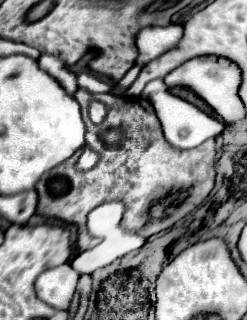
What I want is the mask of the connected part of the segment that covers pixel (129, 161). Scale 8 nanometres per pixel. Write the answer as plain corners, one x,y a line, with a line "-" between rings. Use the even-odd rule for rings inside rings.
78,88
74,98
82,110
88,146
96,148
100,152
100,160
92,170
78,172
74,168
74,162
76,162
78,154
82,152
82,150
78,150
64,164
46,172
36,182
36,192
38,192
36,214
48,216
48,218
58,218
62,222
70,222
70,224
78,226
78,248
80,250
92,248
98,242
98,238
92,238
90,234
88,234
88,238
82,238
82,232
86,230
88,212
104,202
110,202
110,200
124,202
128,230
138,232
150,222
150,214
148,214
150,206
160,202
162,198
166,198
172,190
188,190
196,184
198,186
198,190
196,190
198,206
212,192
212,188
214,188
214,156
216,156
214,140
206,140
204,144
200,144
198,148
192,148
192,150
176,150
166,142
152,104
148,104
148,102
142,104
140,98
132,98
132,96
128,98
128,96
114,96
114,94
90,94
84,88
-
92,98
102,100
108,106
108,114
106,114
104,122
98,126
88,120
88,100
92,100
-
110,128
122,130
124,138
122,138
120,146
106,146
102,142
100,132
110,130

